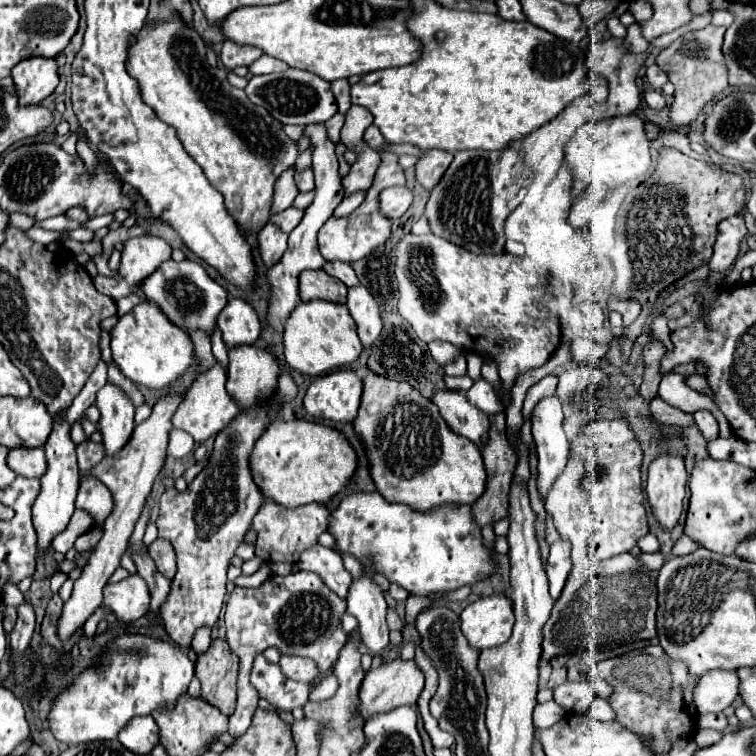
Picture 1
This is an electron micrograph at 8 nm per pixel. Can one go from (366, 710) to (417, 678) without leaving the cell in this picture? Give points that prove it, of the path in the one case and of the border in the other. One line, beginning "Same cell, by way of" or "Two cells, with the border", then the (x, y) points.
Same cell, by way of (391, 691)

